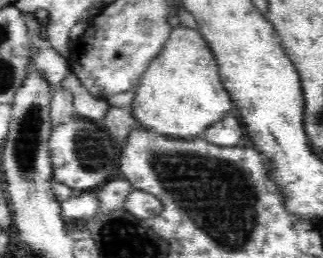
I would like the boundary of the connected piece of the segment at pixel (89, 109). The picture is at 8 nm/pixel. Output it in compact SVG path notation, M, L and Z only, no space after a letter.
M74 75L62 79L59 85L68 86L72 90L72 94L74 94L74 107L80 118L90 119L98 123L102 121L104 112L108 107L106 100L96 99Z

